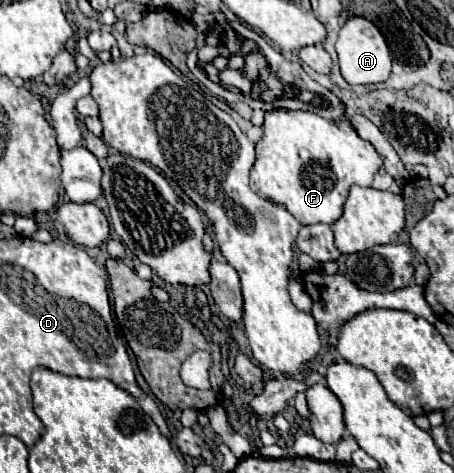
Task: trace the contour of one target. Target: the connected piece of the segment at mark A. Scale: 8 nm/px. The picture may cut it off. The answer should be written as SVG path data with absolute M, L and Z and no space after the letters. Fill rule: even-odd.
M349 17L347 19L347 23L339 31L335 49L337 49L337 55L339 55L341 77L349 85L387 81L387 77L391 73L391 53L389 53L387 41L381 35L381 31L371 21L367 21L365 17Z

